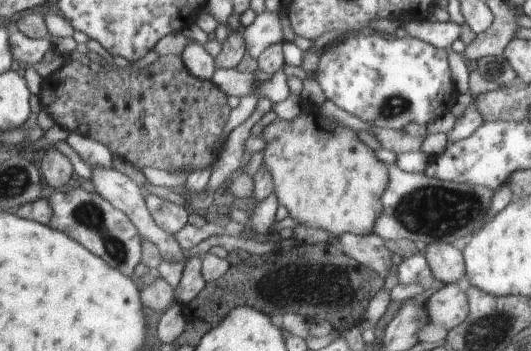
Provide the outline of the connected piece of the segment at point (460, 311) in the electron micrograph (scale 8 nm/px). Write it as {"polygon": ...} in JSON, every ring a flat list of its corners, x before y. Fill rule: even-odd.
{"polygon":[[457,283,446,284,431,297,427,297,427,302,425,307,430,321,444,325,447,331,460,325,469,316,467,295]]}

